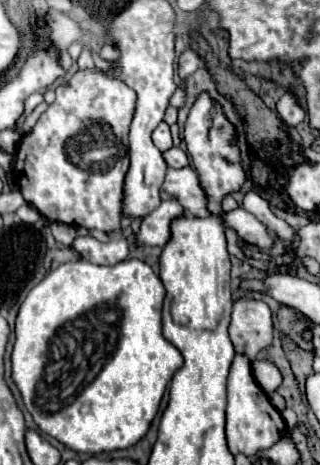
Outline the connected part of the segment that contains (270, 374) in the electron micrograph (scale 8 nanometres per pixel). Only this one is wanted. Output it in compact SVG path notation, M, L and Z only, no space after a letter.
M253 362L253 376L267 394L271 394L281 384L281 374L271 362Z

